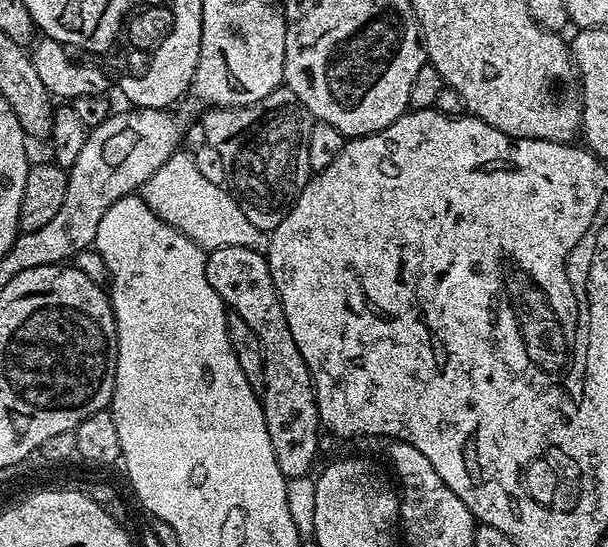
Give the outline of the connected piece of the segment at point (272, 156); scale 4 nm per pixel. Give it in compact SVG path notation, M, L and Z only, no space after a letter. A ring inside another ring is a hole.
M284 87L271 91L267 99L259 99L253 105L240 105L234 109L210 108L206 113L209 114L201 121L201 129L205 132L204 144L215 147L215 151L219 151L223 158L228 184L243 215L247 215L255 227L272 231L293 210L293 204L309 182L311 170L307 163L307 139L311 135L315 119L307 107L303 107L295 91Z

